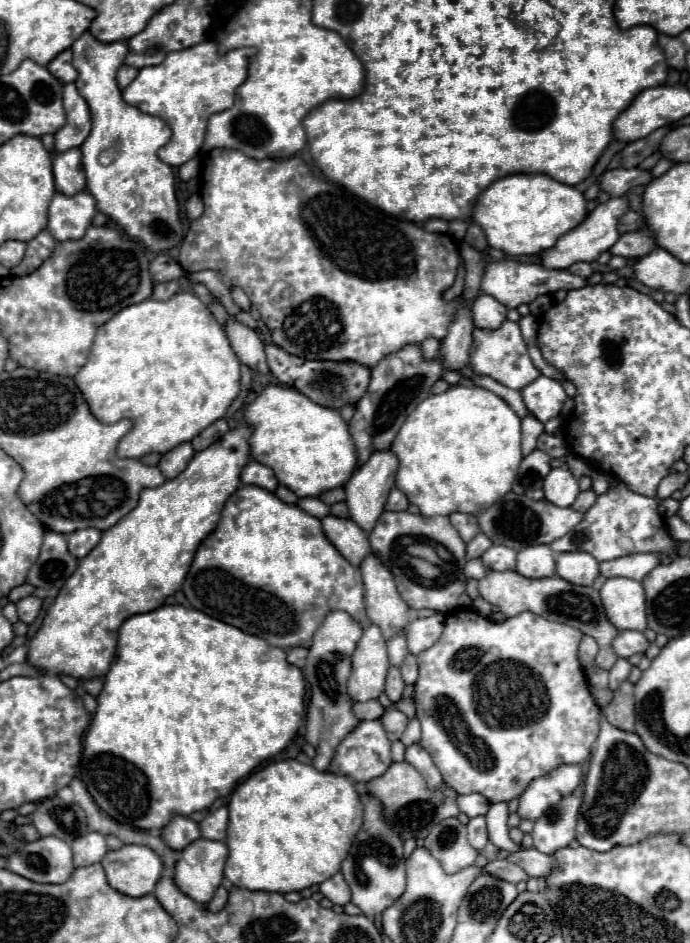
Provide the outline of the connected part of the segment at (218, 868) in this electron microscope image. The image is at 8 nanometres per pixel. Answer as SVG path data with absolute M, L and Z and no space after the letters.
M196 839L186 849L182 849L180 859L174 869L176 887L192 897L194 901L206 905L214 889L222 883L222 869L228 857L228 847L224 841Z

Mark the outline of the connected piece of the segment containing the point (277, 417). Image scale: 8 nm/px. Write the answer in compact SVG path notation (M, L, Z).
M264 387L260 393L256 393L256 399L246 405L244 423L252 429L252 435L248 439L250 459L270 467L278 483L292 489L298 497L318 497L328 489L342 487L356 471L356 449L348 433L348 425L342 421L340 413L312 403L306 395L298 393L292 387Z

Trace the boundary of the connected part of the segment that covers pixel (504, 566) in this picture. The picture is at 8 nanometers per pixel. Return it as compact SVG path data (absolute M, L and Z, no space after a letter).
M492 545L480 559L488 569L508 571L508 569L514 569L516 565L516 551L506 549L504 545Z

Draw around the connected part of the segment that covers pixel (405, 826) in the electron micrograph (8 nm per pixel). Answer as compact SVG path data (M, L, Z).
M406 761L392 763L390 769L382 777L368 781L364 785L364 789L366 789L366 793L370 793L374 799L380 801L384 821L388 821L388 825L400 835L402 841L424 839L426 833L430 833L430 829L436 823L440 823L442 819L448 819L448 817L456 817L460 813L456 807L454 789L446 787L442 793L434 793L434 791L426 789L422 775L412 765L408 765Z

